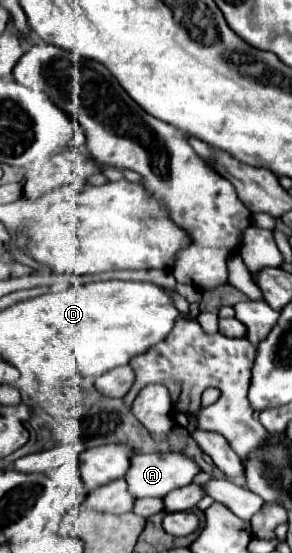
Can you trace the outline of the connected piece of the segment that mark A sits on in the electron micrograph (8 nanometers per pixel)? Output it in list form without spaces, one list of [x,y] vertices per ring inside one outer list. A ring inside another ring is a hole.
[[[182,452],[136,454],[126,474],[128,490],[134,498],[166,496],[170,490],[188,486],[200,472],[196,460]]]

